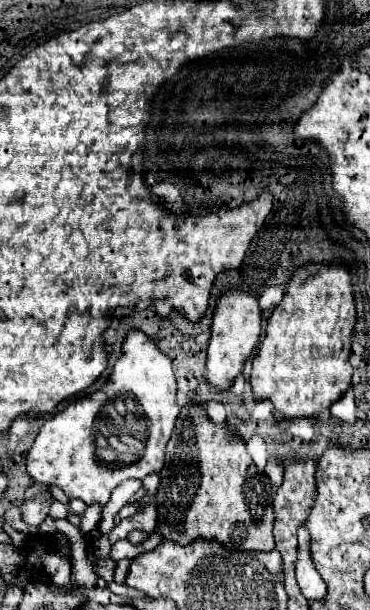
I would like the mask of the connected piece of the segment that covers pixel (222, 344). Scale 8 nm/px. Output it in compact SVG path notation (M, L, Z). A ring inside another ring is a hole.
M226 292L216 306L212 322L212 338L208 342L208 360L206 360L206 382L216 390L230 390L234 380L242 374L244 362L254 352L260 340L260 308L258 300L246 292Z

